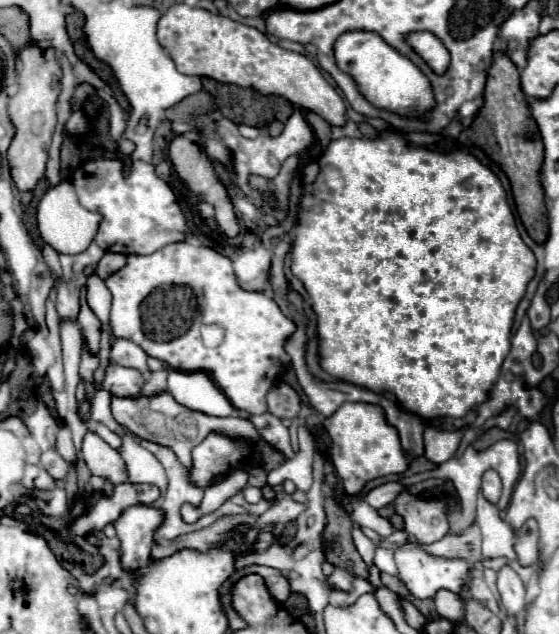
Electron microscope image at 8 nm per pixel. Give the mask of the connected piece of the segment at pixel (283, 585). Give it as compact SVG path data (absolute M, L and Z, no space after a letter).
M255 566L255 574L259 574L265 580L265 586L269 590L269 594L273 594L273 598L279 604L285 604L285 600L291 594L287 578L283 578L279 570L273 570L273 568L267 568L267 566Z

